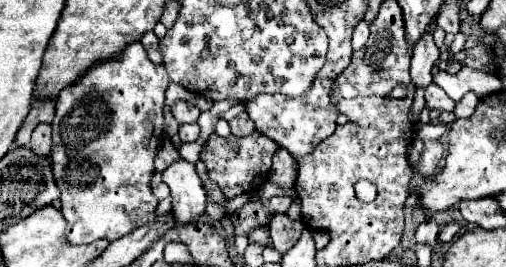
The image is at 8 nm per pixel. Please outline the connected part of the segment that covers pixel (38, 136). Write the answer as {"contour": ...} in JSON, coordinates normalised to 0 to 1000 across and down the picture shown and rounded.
{"contour":[[[75,468],[63,498],[59,521],[63,566],[71,566],[75,581],[99,581],[99,551],[103,551],[103,476],[99,468]]]}

